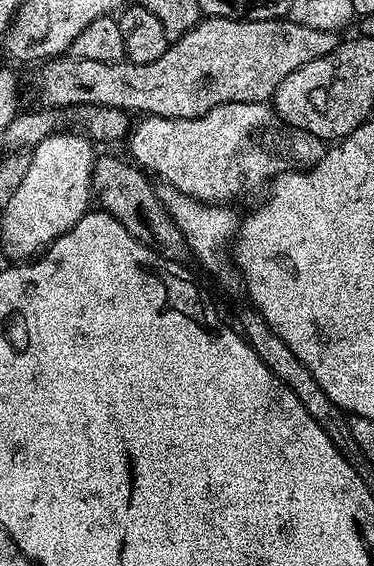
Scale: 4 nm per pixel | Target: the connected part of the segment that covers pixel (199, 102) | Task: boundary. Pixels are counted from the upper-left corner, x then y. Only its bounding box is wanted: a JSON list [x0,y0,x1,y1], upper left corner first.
[33,16,339,120]

